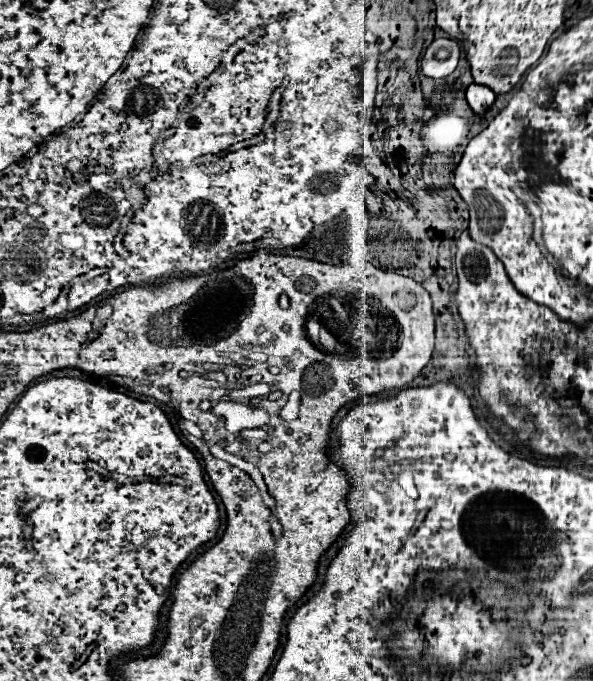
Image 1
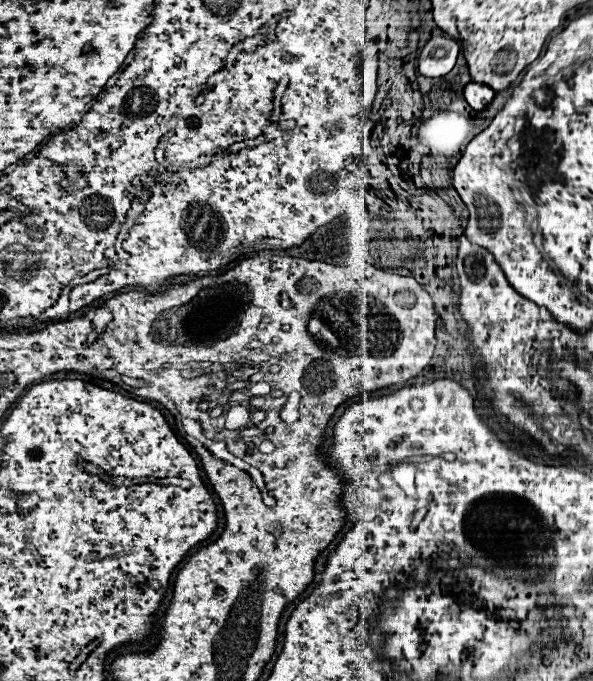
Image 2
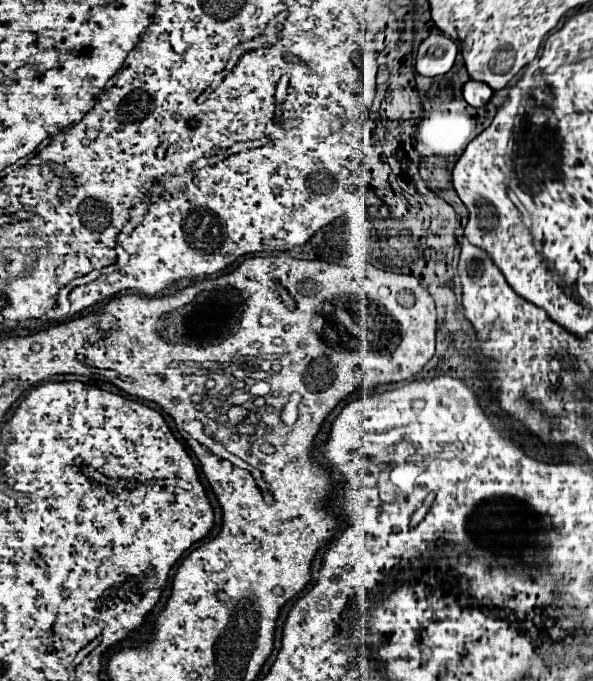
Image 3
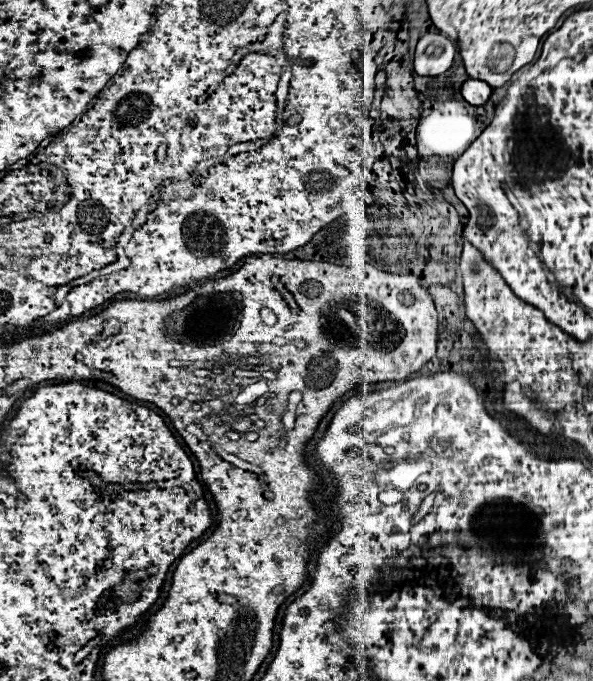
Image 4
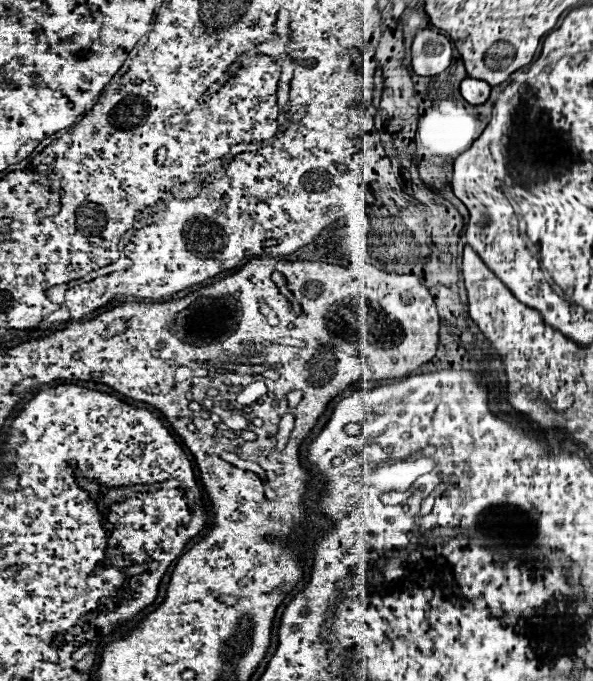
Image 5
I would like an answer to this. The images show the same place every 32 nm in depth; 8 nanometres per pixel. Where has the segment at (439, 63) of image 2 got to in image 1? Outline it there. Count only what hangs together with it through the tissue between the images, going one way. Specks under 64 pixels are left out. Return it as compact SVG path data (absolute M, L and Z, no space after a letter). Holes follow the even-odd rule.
M434 38L420 58L420 72L428 78L444 78L458 66L460 44L450 38Z

